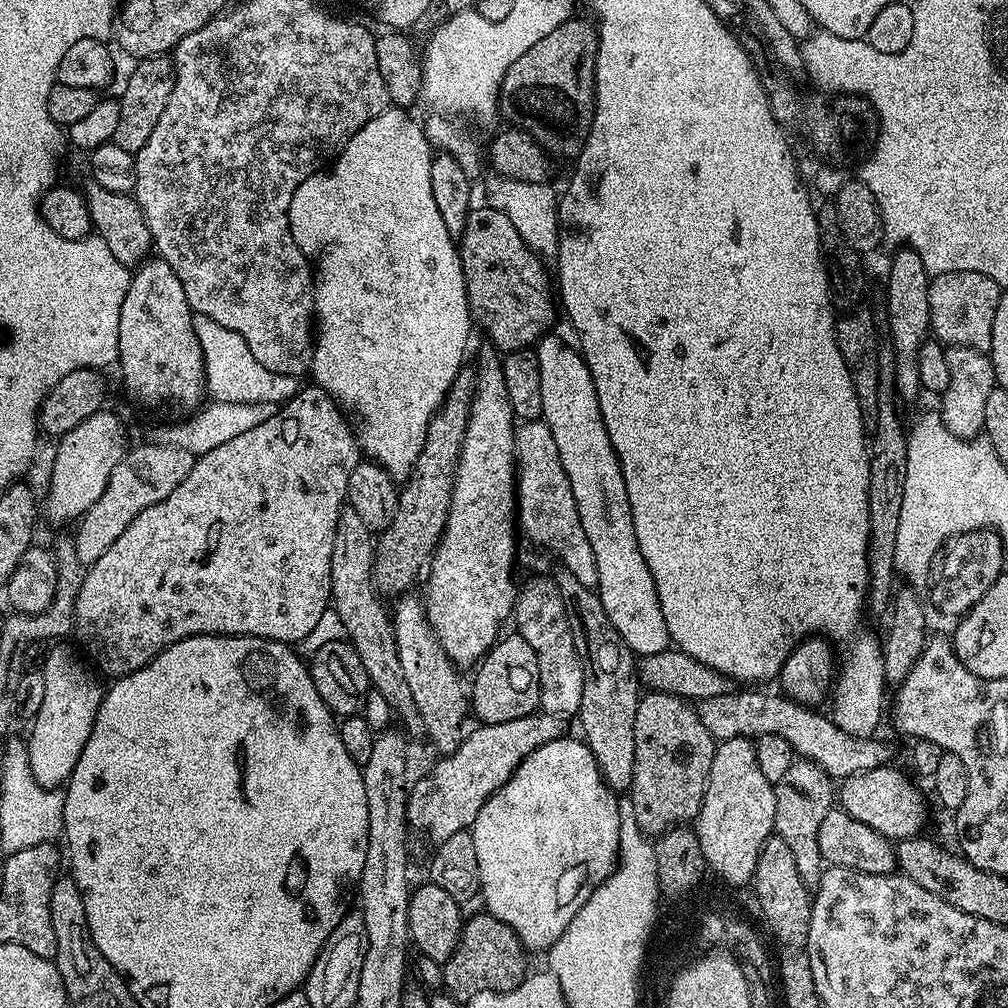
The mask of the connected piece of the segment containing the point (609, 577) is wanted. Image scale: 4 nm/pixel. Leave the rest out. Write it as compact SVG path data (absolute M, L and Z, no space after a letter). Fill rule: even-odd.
M555 334L544 336L536 341L534 351L538 358L538 374L542 374L542 419L550 426L550 434L554 438L554 443L558 445L558 454L562 458L562 468L566 470L566 476L570 478L570 486L574 490L578 518L582 518L582 530L586 530L586 538L590 538L590 546L594 549L594 563L598 566L598 586L594 591L599 594L602 606L606 609L606 615L610 617L610 622L614 622L614 630L618 630L618 634L622 634L622 642L626 642L626 646L637 657L643 658L650 654L662 654L669 651L672 639L666 630L666 618L662 618L662 606L658 602L658 590L654 586L654 574L650 574L650 566L646 566L646 558L642 558L638 534L634 534L634 518L630 510L630 494L626 494L626 478L622 478L620 459L610 442L610 434L606 434L606 422L602 418L602 410L598 406L598 390L594 390L594 378L579 351L573 345L571 348L560 336L555 336Z

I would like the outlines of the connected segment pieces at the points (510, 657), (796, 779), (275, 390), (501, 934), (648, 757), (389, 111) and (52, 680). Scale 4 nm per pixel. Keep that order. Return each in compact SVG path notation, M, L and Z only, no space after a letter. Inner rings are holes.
M517 632L501 637L481 659L473 686L470 686L470 708L477 721L498 725L535 712L540 705L538 658L530 644Z
M793 759L790 770L782 777L782 782L774 786L774 832L790 846L794 854L794 862L798 865L798 874L802 874L802 882L815 886L822 878L826 861L822 858L822 850L818 850L818 829L822 826L822 818L834 807L834 780L812 760Z
M220 335L207 341L207 355L204 357L204 379L207 395L213 401L236 403L266 403L273 406L285 400L291 400L298 391L298 380L295 376L283 376L277 372L266 370L258 358L254 358L248 351L246 342L238 335ZM216 352L241 352L241 356L219 356Z
M480 910L477 916L471 917L469 915L454 954L450 954L448 961L442 965L444 974L443 991L458 1001L467 1002L470 998L474 998L474 994L514 990L520 985L516 981L516 972L520 972L520 955L524 952L526 952L524 944L516 937L514 930L510 930L510 926L506 926L506 922L494 918L486 910Z
M648 690L643 693L638 702L638 710L634 714L634 778L630 789L630 797L632 796L632 809L630 815L633 820L638 822L638 826L649 838L658 838L664 832L677 826L687 825L689 822L695 821L696 816L700 812L700 807L704 801L704 791L708 785L708 775L710 774L710 762L714 762L714 754L716 753L717 741L712 739L710 730L706 730L706 726L700 721L700 713L689 701L683 700L681 696L671 696L665 692L657 692Z
M389 106L378 118L366 122L350 137L348 145L340 155L331 161L323 170L306 178L294 190L294 198L290 198L288 211L288 229L302 254L314 269L314 343L312 346L312 367L315 387L324 388L332 399L340 405L349 417L360 423L358 443L360 451L371 463L380 464L393 480L403 482L408 479L414 462L422 450L422 442L426 440L426 430L430 418L440 409L454 378L465 367L464 351L468 348L468 331L474 328L472 312L468 309L468 295L464 285L464 275L460 265L458 244L447 232L442 217L438 214L437 203L434 202L430 182L430 168L434 157L434 149L424 135L424 129L408 117L405 109Z
M53 643L56 645L51 645L44 655L46 695L42 698L42 710L30 721L32 733L26 736L30 770L34 770L34 778L43 788L59 789L67 785L74 766L78 766L78 758L82 758L86 738L90 738L90 730L94 730L94 718L105 694L105 689L92 677L93 669L62 643Z

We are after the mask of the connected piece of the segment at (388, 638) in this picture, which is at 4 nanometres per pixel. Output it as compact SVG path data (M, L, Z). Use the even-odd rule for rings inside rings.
M345 507L341 513L334 536L334 550L330 558L331 605L338 618L342 619L345 635L366 669L371 689L384 696L391 713L399 718L405 735L413 741L426 738L424 718L416 708L410 687L404 679L393 621L389 611L384 610L383 601L377 596L372 585L372 564L375 560L373 533L365 526L353 508Z

